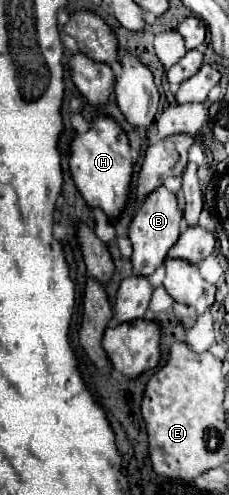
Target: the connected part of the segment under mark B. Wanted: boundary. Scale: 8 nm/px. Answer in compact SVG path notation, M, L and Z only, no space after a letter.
M159 186L143 200L141 208L137 210L129 226L129 240L133 242L133 256L131 256L133 274L151 276L157 270L157 266L163 264L169 248L179 238L179 220L181 220L181 210L177 208L177 198L165 186Z

